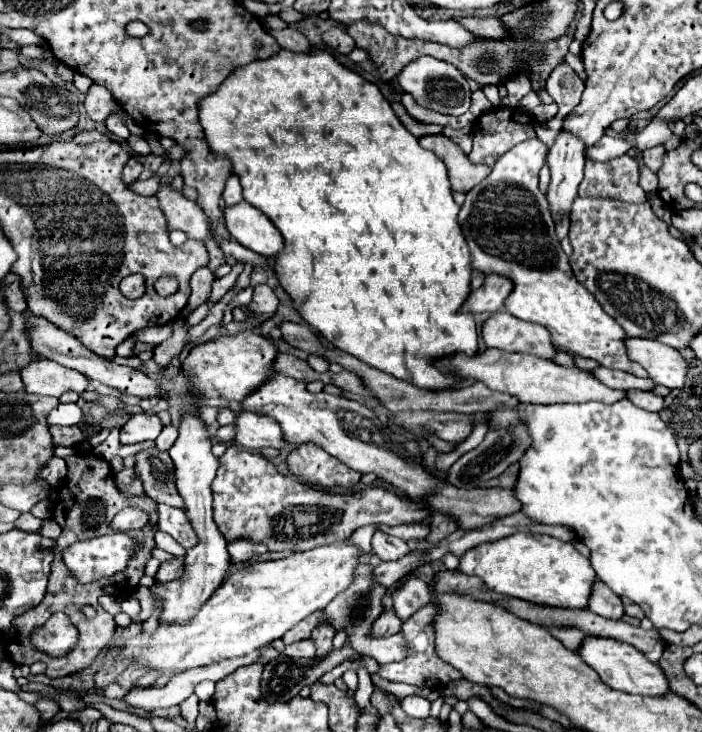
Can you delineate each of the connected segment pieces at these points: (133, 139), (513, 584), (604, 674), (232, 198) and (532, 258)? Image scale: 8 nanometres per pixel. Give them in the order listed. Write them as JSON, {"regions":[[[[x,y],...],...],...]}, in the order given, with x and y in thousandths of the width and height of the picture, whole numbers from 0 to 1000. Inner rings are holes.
{"regions":[[[[185,186],[179,194],[182,194],[182,199],[185,199],[185,205],[191,210],[197,210],[197,213],[214,210],[214,202],[211,202],[211,197],[208,197],[208,191],[202,186]]],[[[741,727],[707,740],[689,740],[664,751],[655,760],[652,779],[667,787],[681,787],[695,806],[715,814],[732,814],[761,825],[792,831],[835,831],[849,781],[840,765],[829,760],[815,743],[778,730]]],[[[835,869],[832,877],[823,883],[821,893],[843,910],[858,932],[875,943],[886,943],[895,948],[917,948],[917,951],[937,951],[952,945],[952,929],[937,907],[929,907],[912,893],[903,883],[883,877],[877,872],[855,872],[855,869]]],[[[333,238],[322,249],[322,260],[316,265],[316,273],[319,273],[322,281],[333,281],[333,279],[345,276],[345,254],[342,254],[342,249]]],[[[766,189],[738,197],[709,216],[698,240],[664,265],[652,303],[672,347],[672,369],[692,377],[712,374],[729,383],[732,396],[718,410],[718,421],[741,437],[775,445],[795,478],[843,489],[863,503],[923,516],[912,497],[895,492],[886,470],[889,451],[826,391],[815,374],[809,350],[798,339],[778,268],[766,260],[766,235],[778,210],[781,205]]]]}

